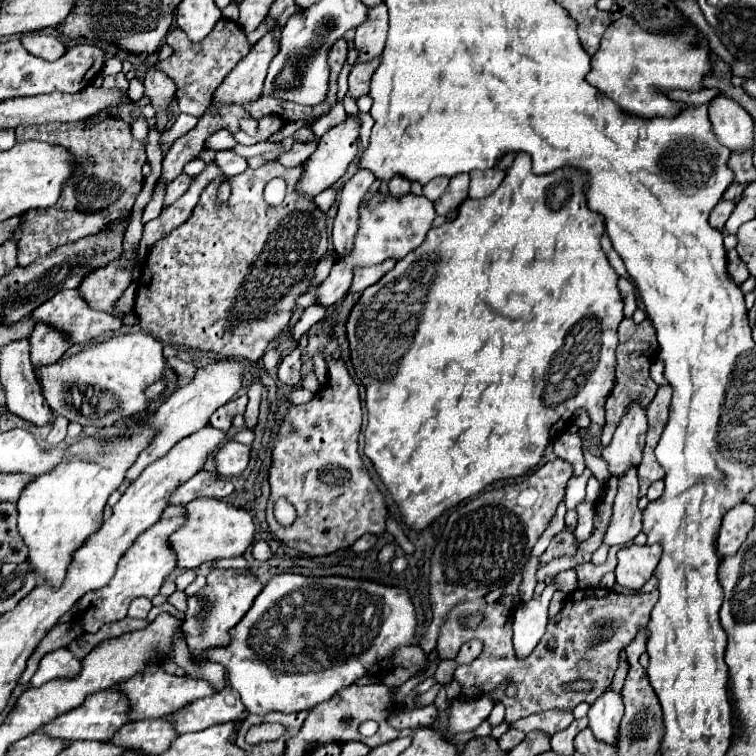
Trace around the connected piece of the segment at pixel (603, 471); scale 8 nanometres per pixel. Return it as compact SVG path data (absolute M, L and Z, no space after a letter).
M589 447L584 450L583 454L586 467L592 471L592 474L596 476L598 481L606 485L609 478L611 477L607 463L601 457L592 455L589 452Z

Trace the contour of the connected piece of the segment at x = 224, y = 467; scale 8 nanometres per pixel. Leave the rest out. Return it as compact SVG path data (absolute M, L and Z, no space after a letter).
M226 442L216 452L216 470L226 476L240 476L250 462L250 446L238 444L238 442Z

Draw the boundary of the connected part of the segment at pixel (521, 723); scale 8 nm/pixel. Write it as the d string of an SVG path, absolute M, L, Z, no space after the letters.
M554 708L554 710L530 714L530 716L522 718L522 720L518 720L518 722L514 722L512 728L518 728L518 730L522 730L526 734L532 728L538 728L538 730L542 730L546 734L556 734L556 732L568 728L572 724L572 720L574 720L572 710L558 710L558 708Z

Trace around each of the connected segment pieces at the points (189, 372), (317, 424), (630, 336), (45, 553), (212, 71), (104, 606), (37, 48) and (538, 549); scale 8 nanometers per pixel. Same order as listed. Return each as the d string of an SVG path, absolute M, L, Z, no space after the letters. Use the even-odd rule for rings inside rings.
M166 357L166 362L172 369L175 370L176 373L178 373L178 375L186 379L192 379L197 370L192 362L184 362L176 357L173 358Z
M332 360L328 364L328 384L322 386L322 390L314 396L314 400L308 404L292 406L290 412L284 416L278 442L272 450L272 466L270 466L270 478L268 478L272 494L268 500L266 518L268 518L270 532L276 538L300 550L306 556L328 556L336 550L350 548L362 534L384 532L384 520L388 510L386 510L382 492L372 482L358 454L360 424L362 424L362 410L360 410L358 386L354 384L344 362L340 360ZM278 498L286 498L298 512L298 518L288 528L280 526L274 518L274 504Z
M624 318L620 322L620 328L618 328L618 338L620 338L620 344L616 348L616 386L606 400L606 424L604 424L604 430L602 430L602 444L608 444L612 440L612 434L616 430L618 420L622 418L628 402L636 400L642 406L648 406L650 400L654 398L656 390L658 390L656 382L648 374L650 364L658 356L658 342L656 342L654 326L634 324L630 318Z
M128 418L128 422L120 422L112 428L102 428L96 436L72 444L68 448L68 460L52 470L52 474L42 474L24 488L18 502L18 530L28 546L28 562L44 584L54 590L62 586L72 554L98 532L108 496L122 484L126 470L132 460L136 460L138 452L148 446L152 434L154 432L142 428L136 418ZM100 440L104 454L98 456L96 450Z
M224 18L220 22L216 22L212 32L202 42L192 42L188 36L184 36L184 32L180 28L174 28L174 30L170 30L166 44L170 44L174 52L170 58L156 62L154 68L164 72L166 76L170 76L176 82L176 86L178 86L176 102L178 102L180 112L186 112L186 114L192 114L198 118L208 108L208 102L212 100L212 90L216 90L216 86L220 86L220 82L236 66L236 62L240 58L244 58L252 48L246 34L242 32L242 28L236 22L224 20Z
M186 514L174 516L174 518L164 518L160 522L156 522L154 526L148 528L148 532L140 534L140 538L134 542L134 546L124 554L124 558L120 558L116 574L112 576L112 580L98 590L92 590L88 594L82 596L80 606L82 612L78 612L78 620L84 624L86 632L94 632L100 630L100 626L108 624L108 622L116 622L126 618L126 610L128 604L134 598L154 598L160 592L160 586L164 582L164 578L176 568L176 552L170 546L170 536L182 528L186 524Z
M28 32L28 34L22 34L20 36L20 42L22 42L22 46L30 54L40 56L44 60L56 60L66 50L66 46L56 36L48 36L44 32Z
M562 502L562 504L558 506L558 510L556 510L556 514L554 514L550 526L548 526L548 530L540 536L538 544L534 546L534 550L532 550L532 556L534 556L534 558L538 558L538 556L546 550L546 546L550 544L550 540L564 528L564 516L566 516L566 506L564 506L564 502Z

